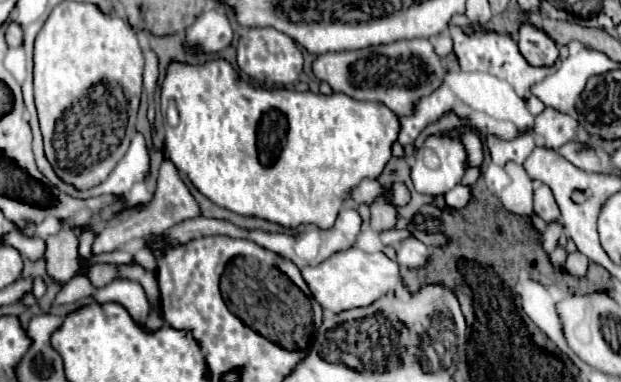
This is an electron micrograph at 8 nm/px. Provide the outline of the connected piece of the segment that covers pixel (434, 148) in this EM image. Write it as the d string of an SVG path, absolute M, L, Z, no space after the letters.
M431 135L417 151L411 177L419 193L443 195L461 183L465 171L467 163L463 145L445 135Z

